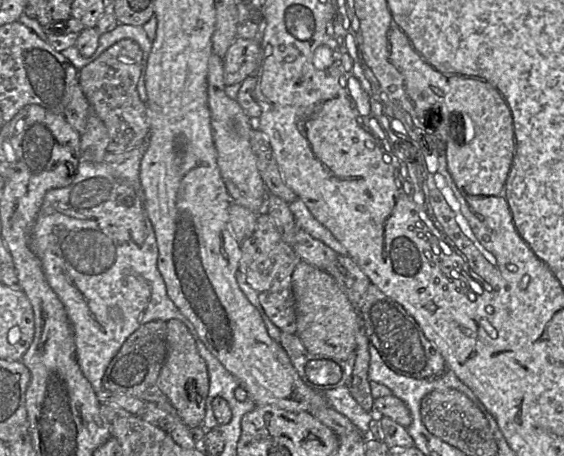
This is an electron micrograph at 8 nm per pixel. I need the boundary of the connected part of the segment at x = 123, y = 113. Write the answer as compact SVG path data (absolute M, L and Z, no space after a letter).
M131 39L116 42L79 69L78 82L89 101L91 111L107 128L110 137L108 152L127 152L144 146L149 136L146 104L138 92L138 82L143 71L142 51Z

